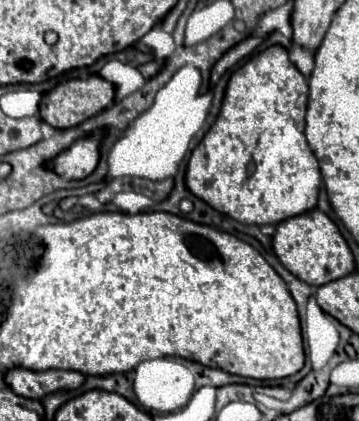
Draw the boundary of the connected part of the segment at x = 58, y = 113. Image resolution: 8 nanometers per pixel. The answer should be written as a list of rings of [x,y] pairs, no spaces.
[[[89,76],[87,80],[69,80],[63,84],[57,84],[51,92],[47,92],[39,104],[39,116],[43,122],[47,122],[49,126],[57,128],[57,130],[67,130],[73,128],[81,122],[85,122],[87,118],[95,116],[97,112],[101,112],[103,108],[107,108],[113,102],[115,90],[113,86],[103,80],[101,76]]]

